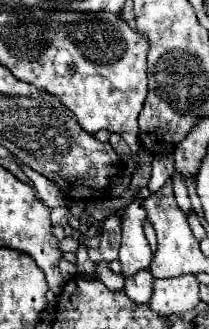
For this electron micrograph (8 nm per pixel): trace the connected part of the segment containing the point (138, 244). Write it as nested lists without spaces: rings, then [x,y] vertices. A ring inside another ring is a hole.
[[[132,201],[126,207],[126,215],[122,221],[122,245],[120,245],[120,265],[122,265],[122,275],[132,277],[140,269],[148,269],[152,261],[152,251],[150,245],[144,237],[144,203]]]

